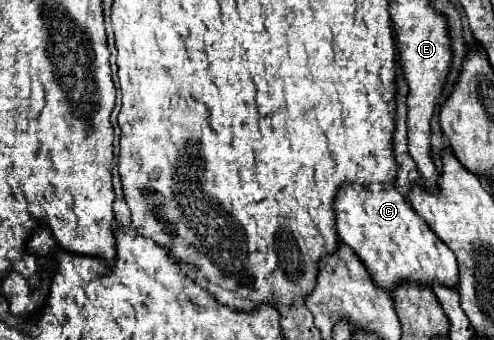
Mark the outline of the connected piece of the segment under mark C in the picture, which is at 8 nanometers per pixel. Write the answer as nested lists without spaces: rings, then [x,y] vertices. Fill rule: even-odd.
[[[343,184],[337,190],[333,208],[339,238],[355,250],[381,288],[393,290],[399,282],[423,282],[431,286],[435,280],[451,288],[457,286],[455,254],[413,210],[397,186],[369,190],[363,184]]]

